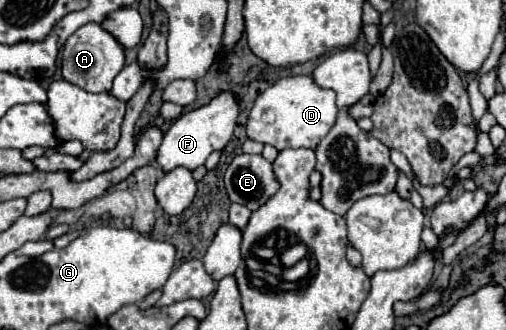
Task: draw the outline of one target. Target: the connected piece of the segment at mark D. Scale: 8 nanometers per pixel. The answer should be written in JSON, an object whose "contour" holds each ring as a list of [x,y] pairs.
{"contour":[[[288,75],[270,85],[254,101],[254,107],[246,121],[246,133],[250,139],[274,145],[282,149],[308,147],[314,149],[322,137],[332,129],[336,121],[336,93],[316,85],[312,75]]]}

